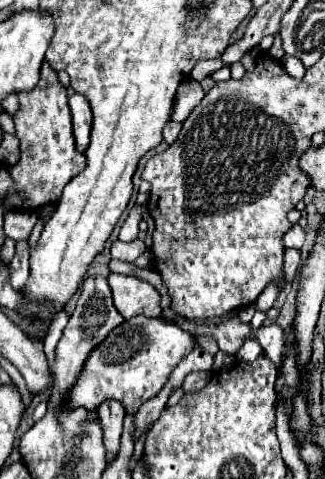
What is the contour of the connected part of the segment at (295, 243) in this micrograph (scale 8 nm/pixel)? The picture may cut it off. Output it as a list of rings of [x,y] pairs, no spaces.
[[[293,225],[293,227],[285,233],[283,241],[285,241],[285,247],[295,247],[295,249],[301,249],[301,245],[305,243],[305,231],[303,231],[299,225]]]

